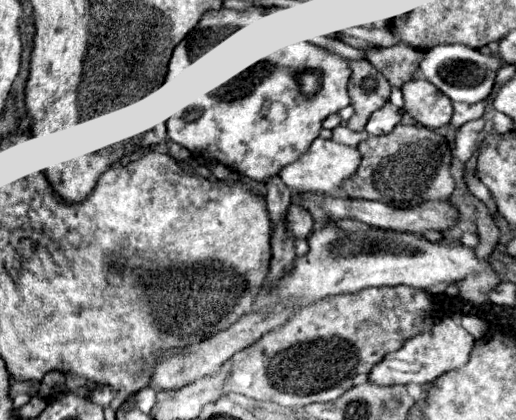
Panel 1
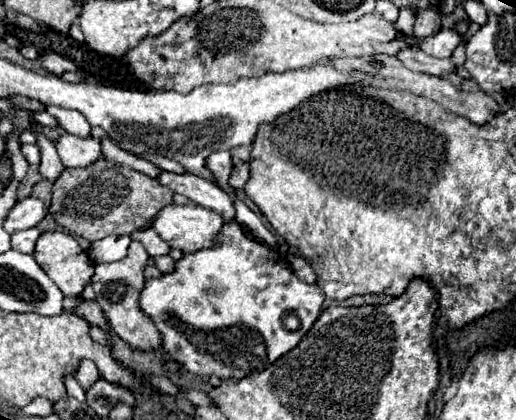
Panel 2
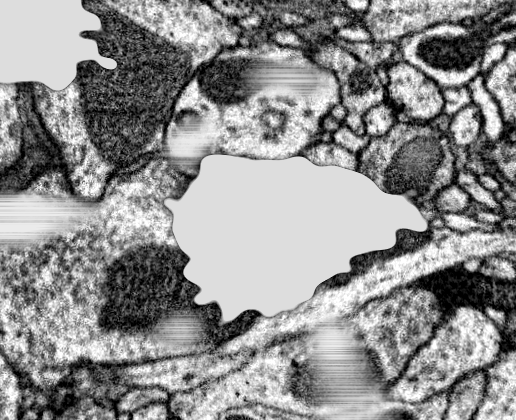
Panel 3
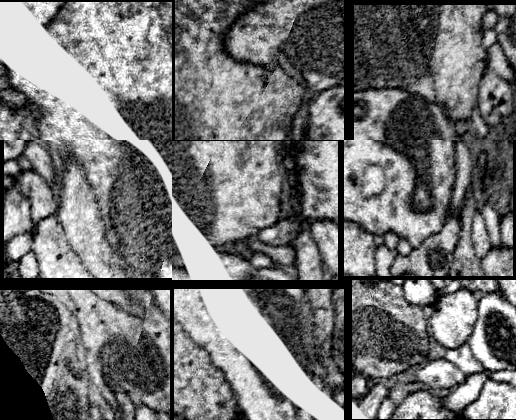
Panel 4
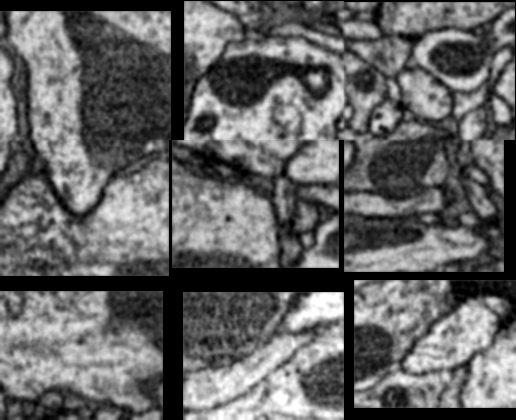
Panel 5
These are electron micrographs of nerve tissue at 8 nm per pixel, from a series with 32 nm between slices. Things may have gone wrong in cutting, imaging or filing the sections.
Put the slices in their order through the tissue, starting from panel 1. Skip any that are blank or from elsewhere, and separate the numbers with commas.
1, 5, 4, 3, 2

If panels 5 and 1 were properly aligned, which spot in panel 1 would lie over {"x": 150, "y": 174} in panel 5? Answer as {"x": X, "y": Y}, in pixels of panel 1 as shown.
{"x": 146, "y": 164}

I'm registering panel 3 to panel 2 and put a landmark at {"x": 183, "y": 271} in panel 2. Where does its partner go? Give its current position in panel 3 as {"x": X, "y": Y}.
{"x": 310, "y": 123}

